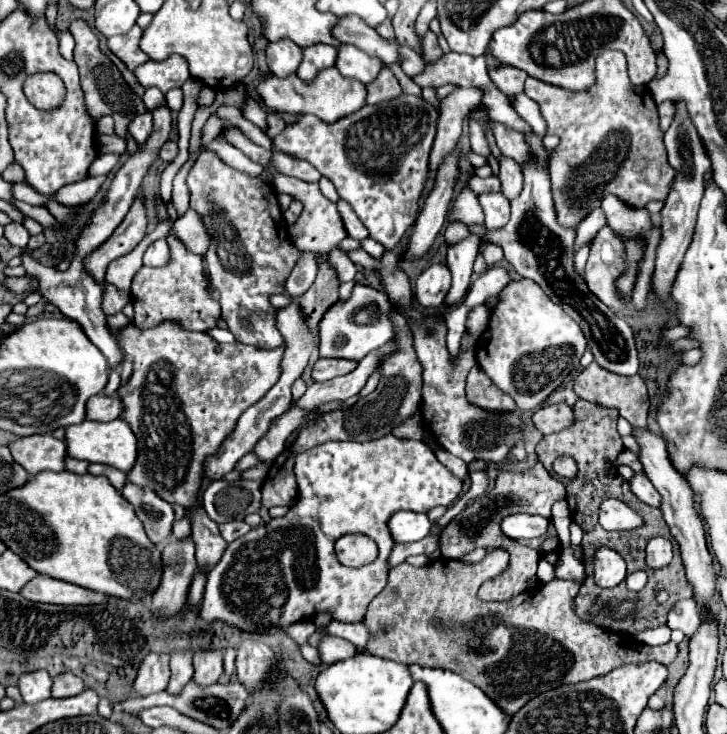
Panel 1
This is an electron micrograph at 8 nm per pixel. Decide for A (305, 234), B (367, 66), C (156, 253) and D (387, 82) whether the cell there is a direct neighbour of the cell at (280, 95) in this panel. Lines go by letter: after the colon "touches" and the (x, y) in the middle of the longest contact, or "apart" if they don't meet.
A: apart
B: touches (349, 76)
C: apart
D: touches (366, 93)

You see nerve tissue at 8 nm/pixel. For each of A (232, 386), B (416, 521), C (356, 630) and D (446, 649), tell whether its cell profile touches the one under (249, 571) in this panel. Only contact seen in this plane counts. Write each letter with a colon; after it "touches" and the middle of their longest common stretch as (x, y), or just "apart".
A: touches (220, 558)
B: touches (396, 512)
C: touches (346, 622)
D: touches (377, 594)

